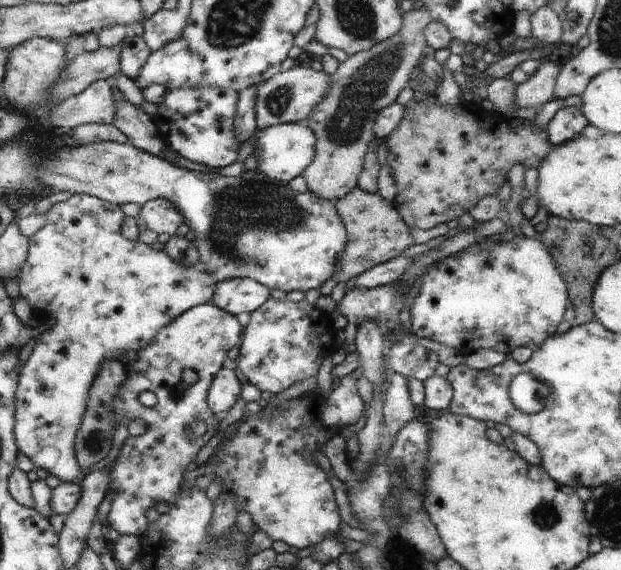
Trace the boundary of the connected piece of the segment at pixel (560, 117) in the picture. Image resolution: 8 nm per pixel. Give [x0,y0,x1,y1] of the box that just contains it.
[544,107,587,146]

